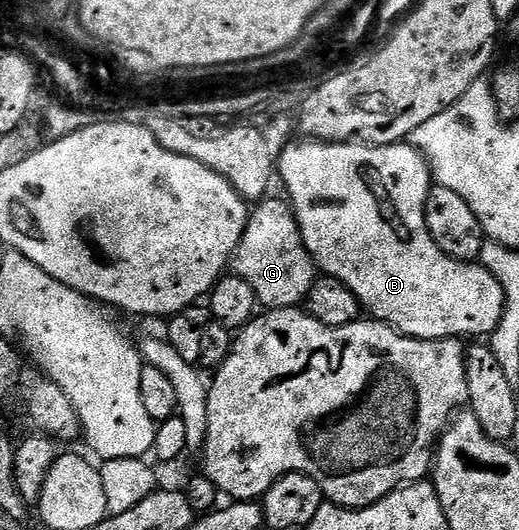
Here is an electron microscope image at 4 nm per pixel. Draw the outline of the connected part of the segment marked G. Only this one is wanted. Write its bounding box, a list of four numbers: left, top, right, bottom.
[233,196,317,310]

